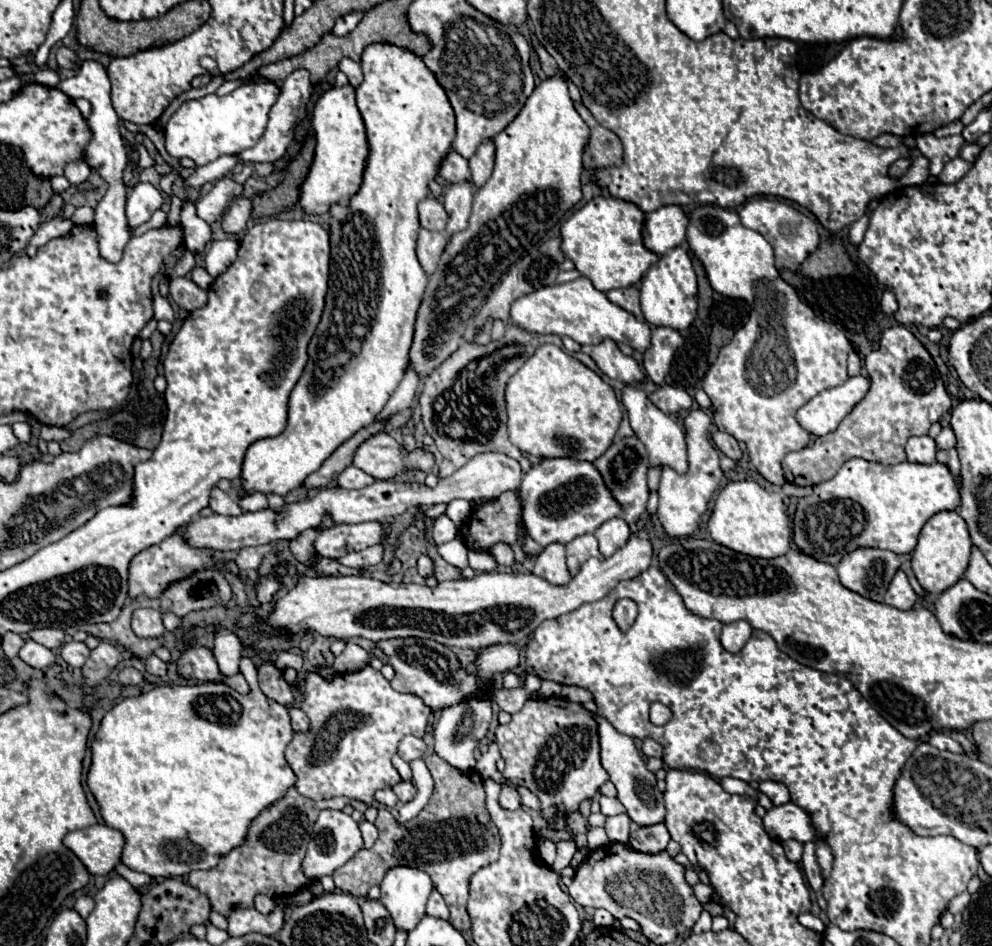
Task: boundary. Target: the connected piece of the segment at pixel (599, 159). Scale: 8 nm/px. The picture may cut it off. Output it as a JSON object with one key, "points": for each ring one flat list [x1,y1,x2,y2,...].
{"points":[[576,104,576,110,580,112,582,120,590,128,590,140,584,150,584,168,600,170,600,168,610,168,610,166,622,166,624,160,622,160,620,138,612,130,602,128,584,104]]}

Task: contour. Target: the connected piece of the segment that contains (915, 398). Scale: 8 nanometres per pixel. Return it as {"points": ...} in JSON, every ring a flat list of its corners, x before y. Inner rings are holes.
{"points":[[892,326,882,334,878,350,864,358,870,376,868,394,840,422,840,426,816,438,798,452,790,452,782,460,786,480,798,486,814,486,830,480,850,458,864,458,880,464,900,464,906,460,906,440,910,436,928,434,932,422,940,420,952,406,938,368,928,350,904,326]]}

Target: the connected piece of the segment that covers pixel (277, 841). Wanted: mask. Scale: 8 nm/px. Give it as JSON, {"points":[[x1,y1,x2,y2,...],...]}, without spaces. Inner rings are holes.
{"points":[[294,788,262,810,250,824,246,842,230,850,220,862,210,870,192,870,188,874,188,884,198,892,206,894,212,910,228,916,232,906,252,906,256,892,266,896,278,896,280,890,300,890,310,884,310,880,300,872,300,862,304,858,304,848,308,846,308,832,316,822,318,808,314,800,300,796]]}

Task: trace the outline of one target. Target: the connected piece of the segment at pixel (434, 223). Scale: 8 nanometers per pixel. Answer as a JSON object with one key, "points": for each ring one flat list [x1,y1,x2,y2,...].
{"points":[[428,196,424,202,418,204,418,214,420,214,422,228,432,230,432,232,444,232,448,214,446,214,442,202,438,202,434,196]]}

